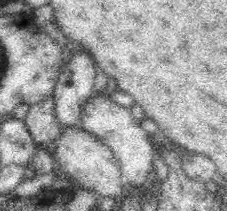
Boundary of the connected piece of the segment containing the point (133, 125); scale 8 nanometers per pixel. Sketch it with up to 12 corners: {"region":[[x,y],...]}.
{"region":[[93,92],[81,128],[95,134],[125,182],[143,188],[157,156],[131,110]]}

